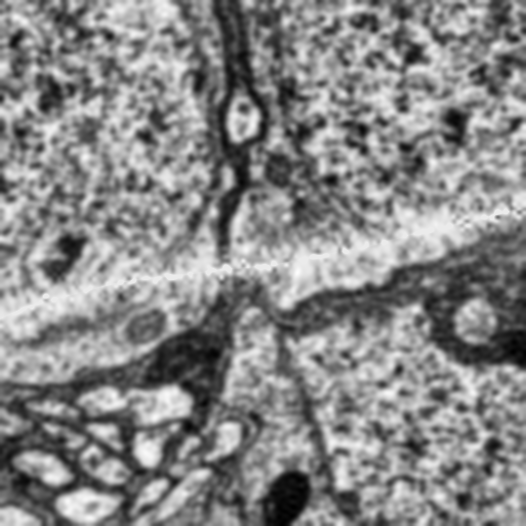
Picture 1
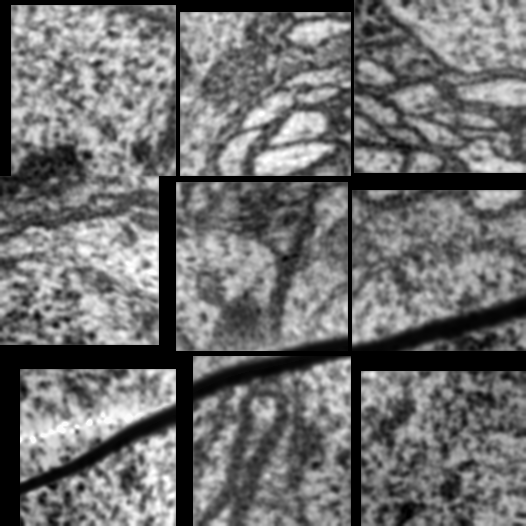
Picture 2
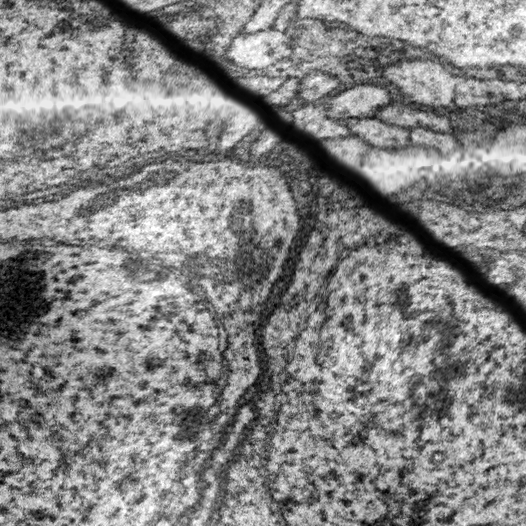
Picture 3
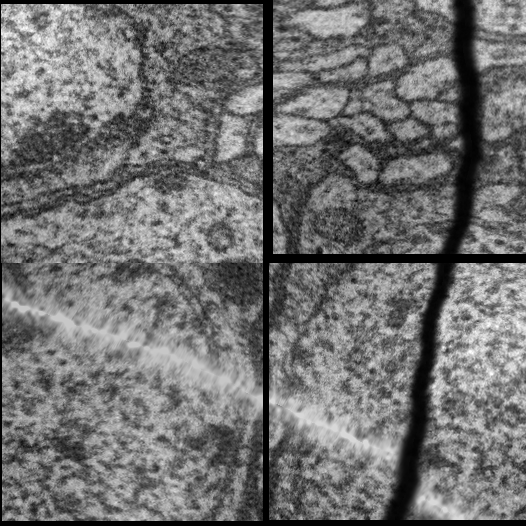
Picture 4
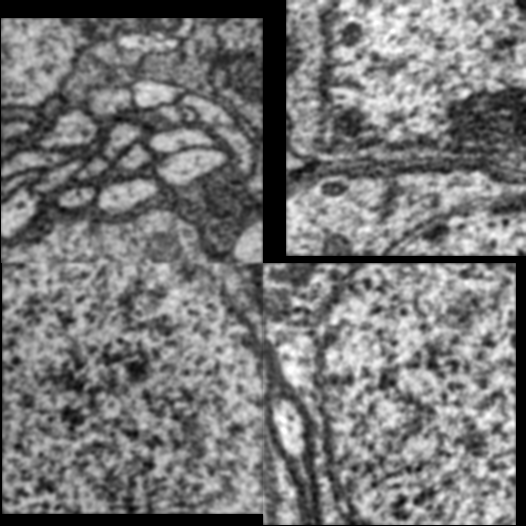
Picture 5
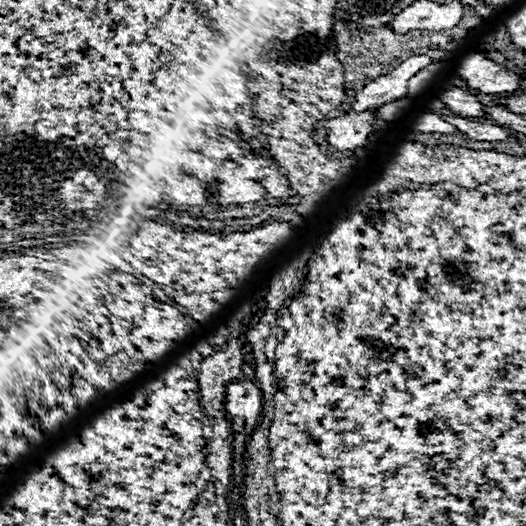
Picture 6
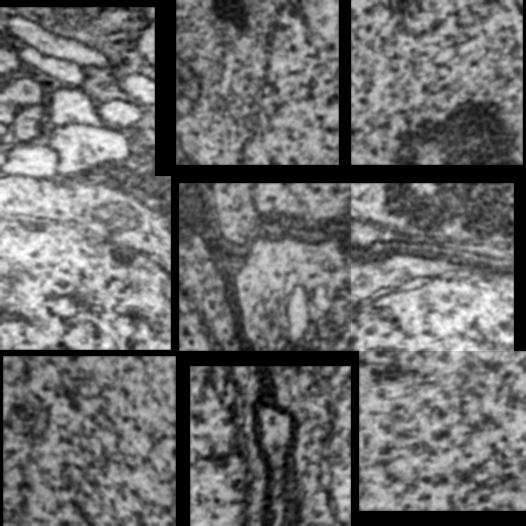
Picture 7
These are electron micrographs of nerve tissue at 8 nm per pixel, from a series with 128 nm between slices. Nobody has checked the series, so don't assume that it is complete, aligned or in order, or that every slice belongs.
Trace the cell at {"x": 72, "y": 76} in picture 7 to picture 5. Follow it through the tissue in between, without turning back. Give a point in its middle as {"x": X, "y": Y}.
{"x": 146, "y": 93}

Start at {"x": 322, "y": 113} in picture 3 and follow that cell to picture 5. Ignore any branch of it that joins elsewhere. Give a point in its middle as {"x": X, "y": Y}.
{"x": 116, "y": 139}

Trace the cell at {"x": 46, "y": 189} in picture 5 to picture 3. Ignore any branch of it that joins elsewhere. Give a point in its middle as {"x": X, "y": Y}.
{"x": 376, "y": 134}

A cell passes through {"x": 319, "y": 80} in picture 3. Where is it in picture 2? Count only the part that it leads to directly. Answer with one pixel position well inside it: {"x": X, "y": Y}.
{"x": 370, "y": 73}

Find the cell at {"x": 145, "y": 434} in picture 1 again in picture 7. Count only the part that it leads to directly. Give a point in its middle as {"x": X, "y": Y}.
{"x": 68, "y": 106}

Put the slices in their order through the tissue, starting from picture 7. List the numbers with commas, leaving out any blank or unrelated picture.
7, 1, 6, 5, 2, 4, 3

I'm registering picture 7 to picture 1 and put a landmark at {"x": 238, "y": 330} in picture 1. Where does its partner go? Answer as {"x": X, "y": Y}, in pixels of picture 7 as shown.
{"x": 227, "y": 214}

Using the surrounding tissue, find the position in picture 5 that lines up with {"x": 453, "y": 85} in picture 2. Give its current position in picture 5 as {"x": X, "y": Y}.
{"x": 62, "y": 114}

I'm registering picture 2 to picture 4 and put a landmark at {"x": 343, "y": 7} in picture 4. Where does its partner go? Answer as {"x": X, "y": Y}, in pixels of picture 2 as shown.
{"x": 299, "y": 29}

